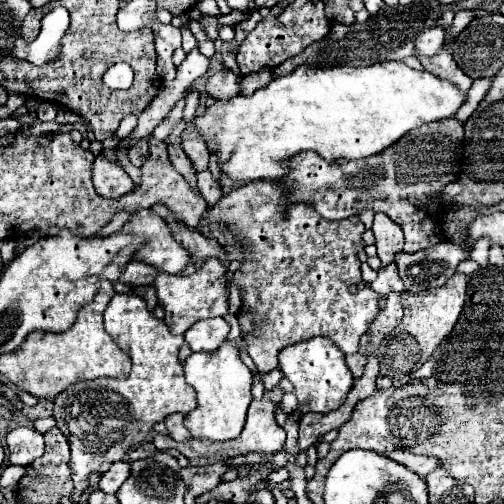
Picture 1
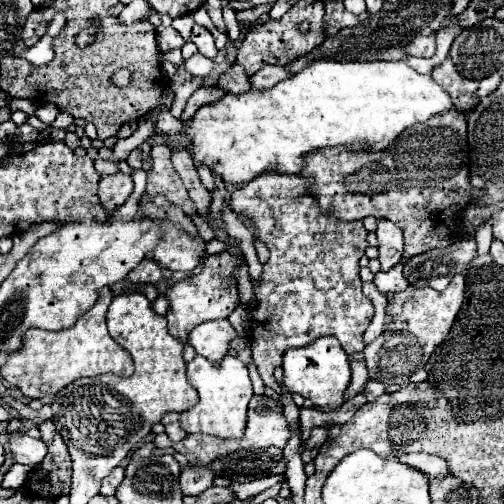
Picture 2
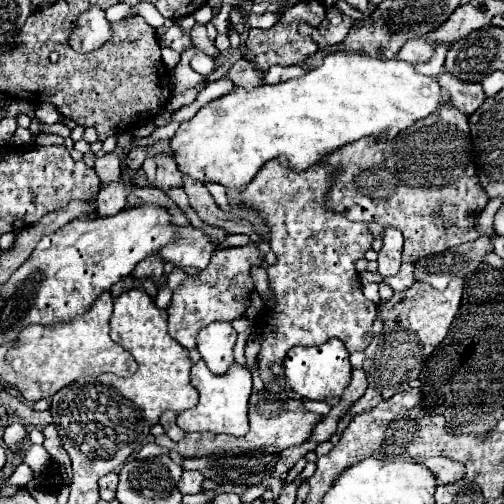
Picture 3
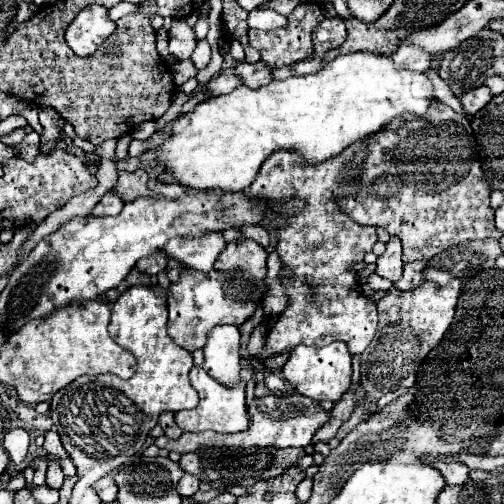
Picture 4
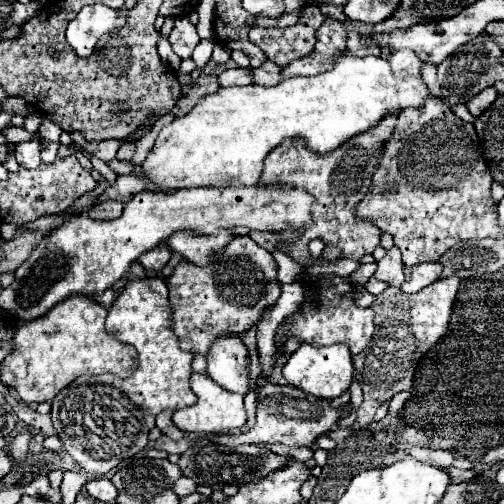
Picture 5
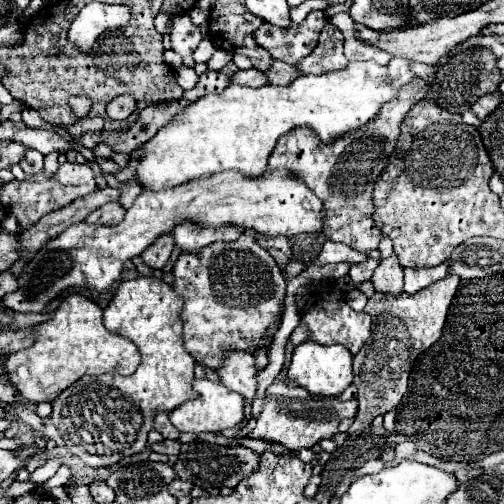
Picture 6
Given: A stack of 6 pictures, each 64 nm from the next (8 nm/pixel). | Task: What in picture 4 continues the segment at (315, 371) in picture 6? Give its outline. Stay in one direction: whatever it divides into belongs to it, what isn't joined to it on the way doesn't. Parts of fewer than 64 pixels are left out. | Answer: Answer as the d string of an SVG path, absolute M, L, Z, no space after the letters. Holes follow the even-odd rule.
M332 342L322 348L308 348L308 346L296 346L292 348L288 362L282 368L284 380L294 386L296 392L312 398L312 400L332 400L338 402L342 394L350 388L352 378L352 366L350 366L350 352L344 342Z

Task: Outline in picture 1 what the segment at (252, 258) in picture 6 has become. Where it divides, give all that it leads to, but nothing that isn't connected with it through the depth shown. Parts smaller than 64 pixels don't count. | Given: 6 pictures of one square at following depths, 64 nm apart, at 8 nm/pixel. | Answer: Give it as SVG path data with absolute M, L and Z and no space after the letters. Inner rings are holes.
M208 258L190 276L172 276L160 272L154 280L158 304L164 308L164 322L172 334L184 334L196 320L228 314L228 290L226 290L226 268L216 260Z

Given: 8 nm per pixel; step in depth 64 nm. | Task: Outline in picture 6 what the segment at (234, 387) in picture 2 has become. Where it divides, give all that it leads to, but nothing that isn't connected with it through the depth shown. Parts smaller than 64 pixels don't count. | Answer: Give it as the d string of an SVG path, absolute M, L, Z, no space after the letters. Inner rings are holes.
M196 378L194 390L198 392L198 398L192 402L184 402L176 410L170 412L170 422L180 432L222 432L226 428L234 428L244 420L244 398L220 382L212 382L208 378Z

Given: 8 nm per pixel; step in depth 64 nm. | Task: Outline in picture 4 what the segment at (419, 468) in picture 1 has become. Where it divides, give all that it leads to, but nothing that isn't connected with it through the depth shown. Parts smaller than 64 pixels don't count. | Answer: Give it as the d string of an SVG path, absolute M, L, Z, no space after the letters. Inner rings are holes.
M434 460L432 466L444 476L448 486L456 486L456 484L464 484L468 478L468 466L464 464L456 464L456 462L444 462L444 460Z

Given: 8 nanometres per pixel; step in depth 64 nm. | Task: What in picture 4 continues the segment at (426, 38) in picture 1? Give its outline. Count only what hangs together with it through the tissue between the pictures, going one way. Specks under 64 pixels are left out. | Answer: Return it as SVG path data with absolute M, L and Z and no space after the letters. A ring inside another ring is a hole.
M400 44L400 48L392 54L392 60L396 66L404 66L414 72L426 72L432 62L432 56L428 56L428 52L416 48L414 44Z

